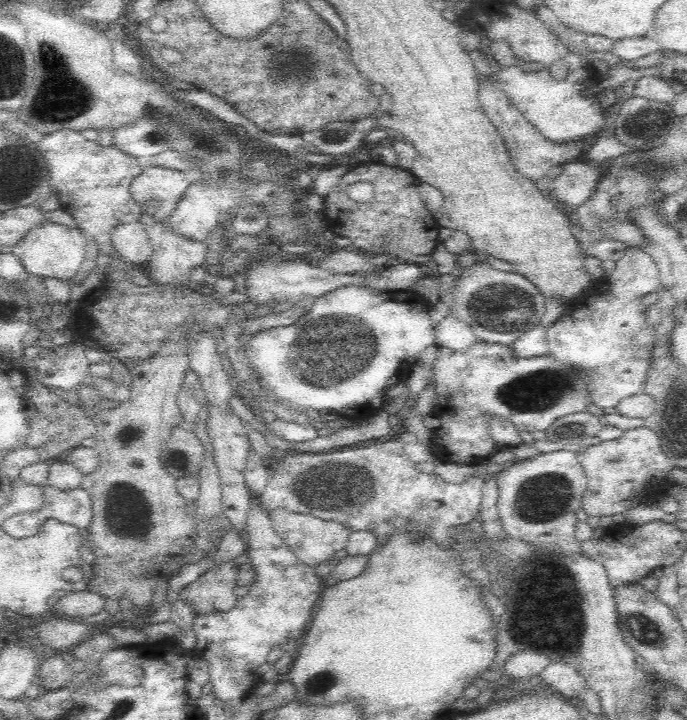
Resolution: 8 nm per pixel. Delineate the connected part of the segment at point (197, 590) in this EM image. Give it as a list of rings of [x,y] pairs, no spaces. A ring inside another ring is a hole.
[[[233,562],[215,565],[202,574],[195,582],[186,585],[178,594],[192,606],[195,614],[224,613],[231,610],[237,602],[234,588],[240,565]]]

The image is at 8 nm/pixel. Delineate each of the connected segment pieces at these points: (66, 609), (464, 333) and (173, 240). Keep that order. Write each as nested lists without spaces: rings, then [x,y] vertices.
[[[94,590],[65,592],[51,608],[49,615],[82,617],[99,614],[106,604],[106,599]]]
[[[447,315],[438,324],[435,344],[452,350],[466,350],[476,342],[476,335],[470,325],[452,315]]]
[[[141,214],[139,221],[144,225],[153,250],[150,260],[142,267],[146,271],[146,275],[151,278],[151,282],[170,286],[170,288],[182,283],[190,284],[190,272],[196,266],[202,266],[206,258],[206,243],[176,234],[176,232],[168,229],[164,222],[158,223],[154,221],[154,218],[150,217],[150,215]]]

